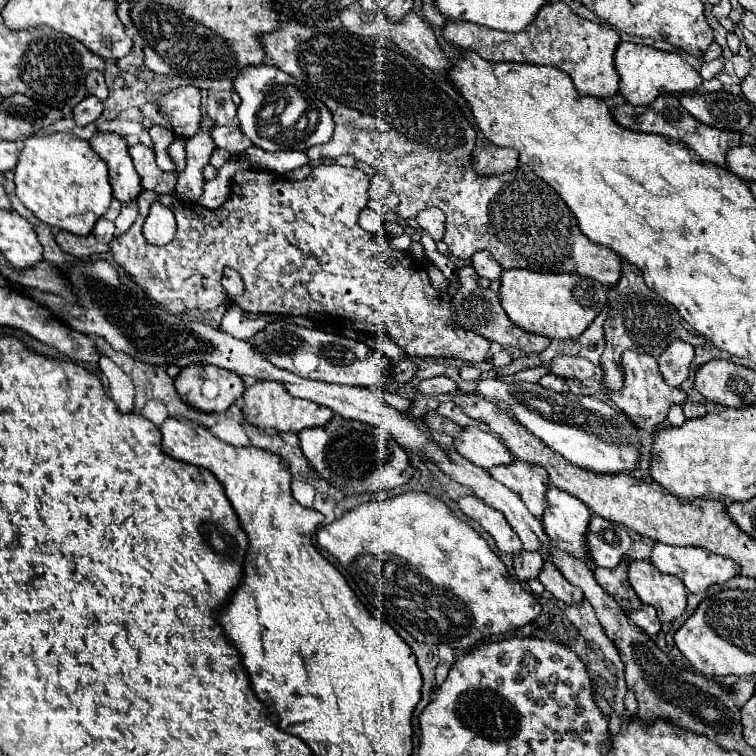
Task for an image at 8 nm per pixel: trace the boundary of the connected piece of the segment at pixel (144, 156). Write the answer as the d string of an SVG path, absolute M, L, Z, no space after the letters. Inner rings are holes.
M141 143L130 146L128 151L145 190L163 195L169 194L175 189L181 172L171 174L162 171L156 164L154 153Z

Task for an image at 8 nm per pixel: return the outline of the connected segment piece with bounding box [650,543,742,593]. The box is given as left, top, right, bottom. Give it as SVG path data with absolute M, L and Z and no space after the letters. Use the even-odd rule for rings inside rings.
M656 543L654 545L650 561L662 573L668 573L668 575L674 575L674 577L682 579L682 583L686 585L686 589L690 593L702 593L708 587L728 583L730 579L734 579L742 573L742 567L738 563L734 563L732 559L724 559L720 555L714 555L710 551L702 551L702 549L696 549L696 547L670 547L666 543Z

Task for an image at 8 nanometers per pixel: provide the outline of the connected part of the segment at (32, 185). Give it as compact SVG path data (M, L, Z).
M50 133L24 139L14 181L18 199L40 221L80 237L90 235L94 223L108 211L112 201L112 187L104 159L92 151L88 141L82 141L72 133Z

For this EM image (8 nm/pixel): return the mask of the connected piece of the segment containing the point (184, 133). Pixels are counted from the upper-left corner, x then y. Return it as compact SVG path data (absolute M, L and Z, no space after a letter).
M176 87L156 101L162 113L172 119L178 137L192 137L201 121L201 94L196 87Z

